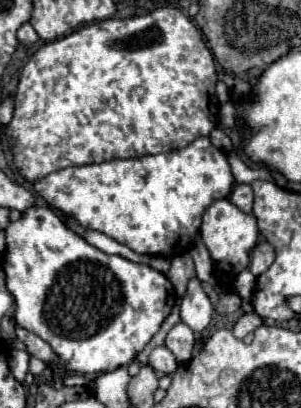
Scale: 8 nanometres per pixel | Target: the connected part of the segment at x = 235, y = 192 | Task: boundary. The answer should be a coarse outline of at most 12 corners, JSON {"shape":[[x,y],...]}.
{"shape":[[236,185],[230,201],[244,213],[252,213],[254,191],[250,185]]}

